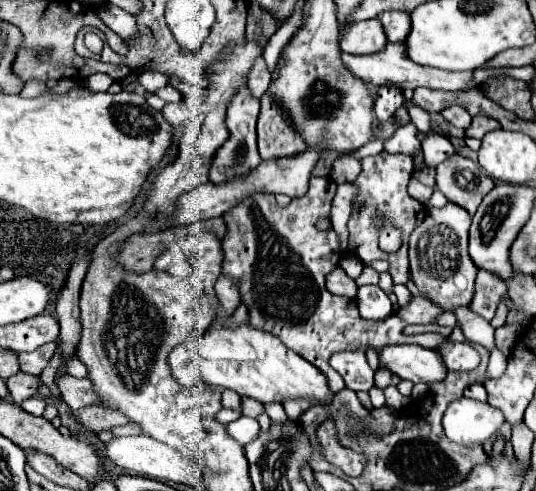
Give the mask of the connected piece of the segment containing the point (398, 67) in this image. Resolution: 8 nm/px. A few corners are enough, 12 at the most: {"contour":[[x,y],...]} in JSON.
{"contour":[[405,43],[343,65],[365,83],[399,89],[475,89],[473,73],[417,65]]}

